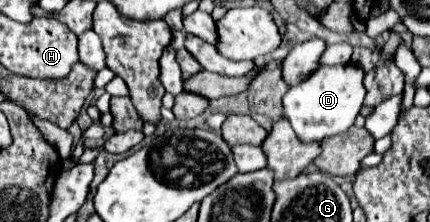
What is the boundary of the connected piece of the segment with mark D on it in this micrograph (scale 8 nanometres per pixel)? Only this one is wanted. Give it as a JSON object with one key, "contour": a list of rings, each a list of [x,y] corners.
{"contour":[[[321,65],[315,73],[311,73],[299,85],[293,85],[287,95],[283,97],[285,117],[291,121],[291,127],[301,137],[301,141],[323,141],[325,137],[345,133],[355,123],[359,109],[363,107],[365,99],[365,85],[363,85],[365,71],[355,65]]]}

